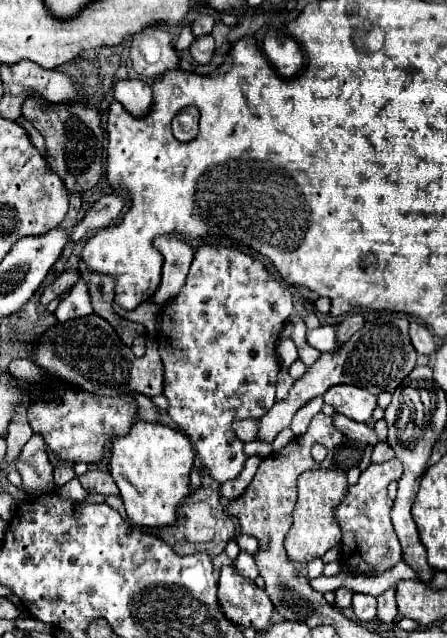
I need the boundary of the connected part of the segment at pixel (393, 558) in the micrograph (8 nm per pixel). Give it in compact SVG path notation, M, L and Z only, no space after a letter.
M396 458L384 464L370 464L360 474L360 480L354 486L348 486L344 502L336 506L334 516L342 528L342 544L344 544L342 564L346 570L356 572L356 574L366 572L366 564L370 560L370 576L380 576L404 560L398 536L390 520L392 500L386 494L388 484L392 480L398 480L400 476L402 476L402 462Z

